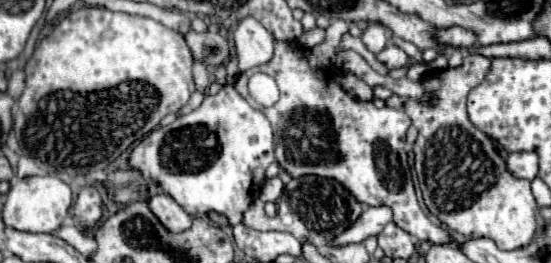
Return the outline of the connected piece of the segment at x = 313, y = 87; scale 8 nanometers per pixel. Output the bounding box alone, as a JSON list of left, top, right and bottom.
[234,42,456,244]

